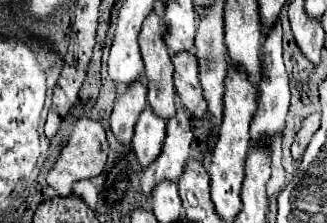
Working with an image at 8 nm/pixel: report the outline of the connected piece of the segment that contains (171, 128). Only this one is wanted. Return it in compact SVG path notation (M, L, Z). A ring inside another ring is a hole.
M178 103L176 115L166 121L166 139L162 145L160 155L154 163L150 163L142 171L140 187L146 197L150 197L150 189L164 179L178 181L182 175L182 165L186 165L186 157L190 157L190 143L192 143L192 131L190 131L190 117L186 115L186 109L182 103Z

